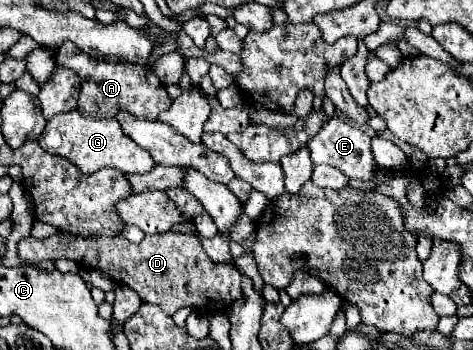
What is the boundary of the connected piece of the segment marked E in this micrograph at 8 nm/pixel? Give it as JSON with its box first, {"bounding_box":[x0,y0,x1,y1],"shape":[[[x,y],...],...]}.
{"bounding_box":[308,118,376,180],"shape":[[[332,118],[324,128],[318,132],[316,138],[308,142],[308,150],[312,154],[314,164],[330,164],[342,170],[346,176],[354,180],[376,180],[374,178],[374,156],[370,150],[370,136],[356,126],[350,126],[342,118]]]}

